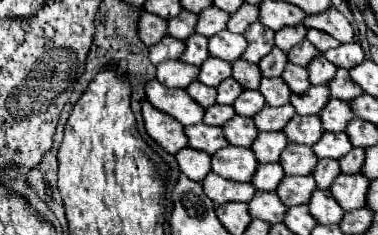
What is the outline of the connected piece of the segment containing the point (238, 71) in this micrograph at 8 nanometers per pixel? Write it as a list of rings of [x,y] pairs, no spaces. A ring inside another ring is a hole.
[[[236,60],[236,62],[232,62],[232,78],[238,80],[244,88],[256,90],[260,86],[262,72],[260,72],[258,64],[250,64],[246,60]]]

